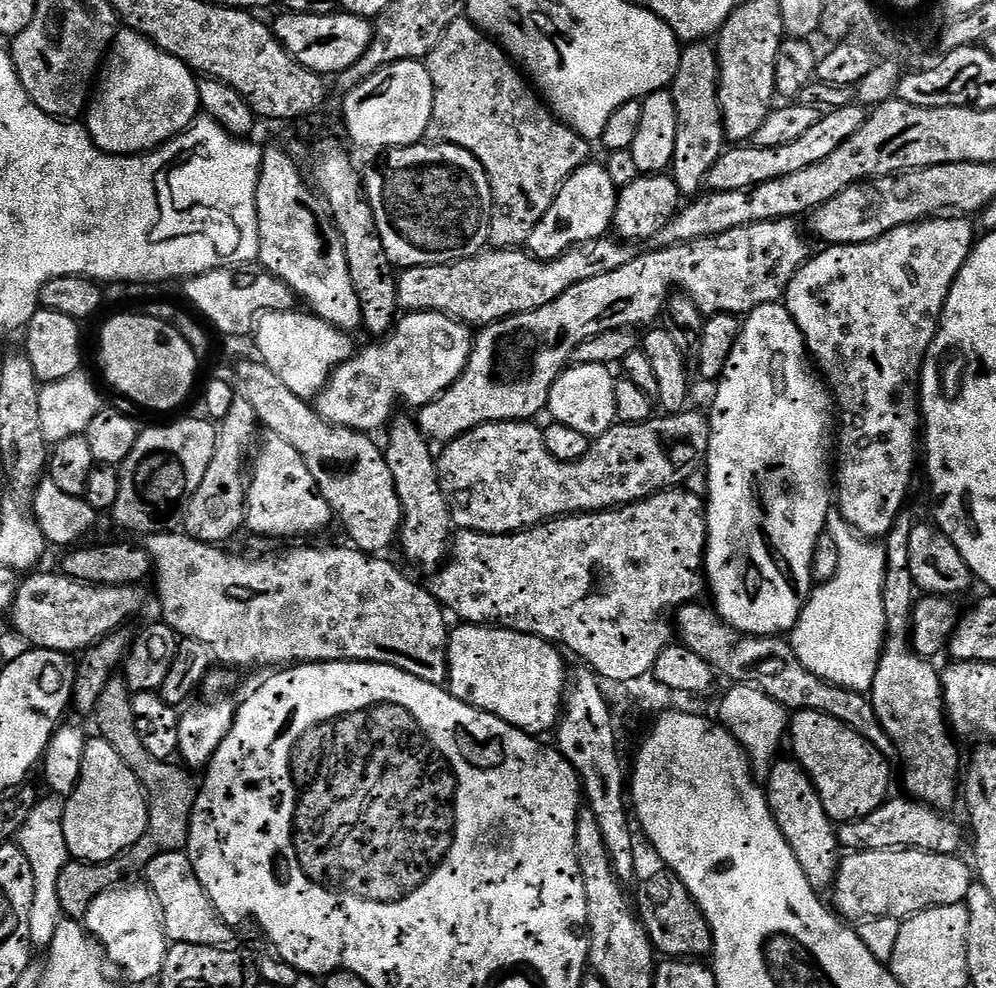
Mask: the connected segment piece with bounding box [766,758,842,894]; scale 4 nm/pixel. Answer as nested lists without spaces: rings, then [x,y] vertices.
[[[777,759],[766,777],[766,795],[778,830],[782,830],[790,850],[794,850],[794,858],[798,858],[798,866],[802,866],[810,886],[821,894],[827,893],[835,885],[842,849],[837,825],[826,814],[826,806],[822,806],[808,772],[795,759]]]

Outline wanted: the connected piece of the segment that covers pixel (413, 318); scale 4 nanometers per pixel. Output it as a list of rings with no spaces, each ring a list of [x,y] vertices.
[[[410,312],[401,315],[386,342],[372,342],[369,348],[364,348],[361,352],[359,349],[345,364],[339,364],[328,380],[328,385],[316,397],[314,407],[323,420],[332,424],[341,424],[356,432],[376,434],[380,427],[383,429],[393,419],[397,411],[396,400],[405,400],[406,403],[413,404],[413,409],[419,410],[447,392],[448,387],[464,372],[472,353],[473,339],[474,332],[469,325],[461,324],[453,316],[441,312]]]

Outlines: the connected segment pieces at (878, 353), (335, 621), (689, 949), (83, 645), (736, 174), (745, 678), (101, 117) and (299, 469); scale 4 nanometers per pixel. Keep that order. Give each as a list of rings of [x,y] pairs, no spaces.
[[[941,214],[935,218],[920,220],[916,224],[898,226],[894,230],[890,230],[886,234],[882,234],[882,238],[874,238],[870,242],[862,242],[861,244],[833,244],[831,246],[825,247],[823,249],[825,252],[820,252],[817,254],[817,256],[815,253],[815,255],[813,255],[811,258],[805,260],[804,265],[802,265],[794,274],[794,278],[790,282],[790,286],[788,287],[786,293],[786,307],[788,313],[790,313],[791,316],[796,319],[796,325],[798,326],[798,330],[801,334],[804,335],[804,345],[808,347],[811,359],[814,361],[815,367],[819,369],[819,371],[822,373],[823,379],[826,381],[827,387],[830,389],[834,397],[834,404],[835,407],[838,409],[838,428],[839,431],[840,428],[842,431],[844,431],[841,436],[840,433],[838,436],[838,456],[840,452],[840,468],[838,464],[838,512],[839,515],[844,517],[844,521],[847,522],[850,528],[856,529],[856,531],[865,538],[887,537],[888,533],[891,531],[892,527],[895,524],[895,519],[898,518],[900,512],[903,511],[903,509],[906,507],[910,500],[908,499],[908,491],[910,491],[912,488],[912,475],[914,475],[916,472],[916,444],[918,448],[918,429],[921,427],[922,424],[922,412],[921,409],[918,407],[918,377],[920,374],[920,369],[924,363],[924,355],[927,354],[928,348],[934,342],[936,332],[940,328],[940,315],[942,314],[942,310],[944,309],[944,303],[946,302],[946,298],[950,294],[950,286],[954,282],[954,278],[958,278],[958,274],[962,270],[962,266],[966,262],[966,258],[972,253],[973,247],[978,239],[977,229],[974,227],[974,224],[974,229],[972,229],[972,224],[968,220],[971,219],[965,218],[963,215],[960,214]]]
[[[177,530],[174,532],[153,532],[147,537],[148,541],[143,541],[142,546],[150,554],[152,563],[154,565],[154,581],[156,580],[156,592],[160,595],[160,612],[163,623],[170,625],[176,631],[177,636],[186,640],[197,640],[202,642],[202,646],[210,646],[213,657],[221,665],[233,666],[240,668],[268,668],[267,670],[275,669],[277,666],[295,666],[297,664],[324,664],[327,660],[357,660],[358,662],[366,662],[367,664],[389,664],[398,670],[402,670],[406,674],[414,674],[414,678],[422,678],[422,682],[430,682],[431,684],[438,684],[441,686],[448,683],[448,633],[450,631],[450,624],[444,621],[446,617],[445,609],[440,607],[440,603],[436,601],[431,591],[427,587],[419,588],[414,581],[408,576],[403,576],[390,561],[384,560],[388,558],[381,558],[376,554],[369,554],[360,551],[355,546],[347,546],[348,548],[296,548],[293,552],[284,552],[281,556],[256,556],[251,560],[248,556],[235,556],[232,552],[223,552],[225,549],[220,546],[213,546],[211,544],[202,544],[194,537],[185,534],[183,531]]]
[[[663,870],[664,872],[656,872],[644,885],[640,888],[640,893],[634,896],[634,904],[638,909],[640,921],[643,922],[648,936],[652,939],[652,947],[661,957],[664,958],[702,958],[702,950],[706,950],[706,946],[713,946],[712,934],[706,934],[706,925],[708,922],[702,922],[702,917],[696,914],[690,904],[689,898],[686,898],[682,890],[683,882],[679,880],[671,870]]]
[[[39,572],[25,575],[19,581],[10,613],[11,627],[19,636],[25,636],[32,648],[65,654],[83,653],[112,632],[121,631],[124,623],[138,615],[144,604],[143,587],[140,586],[127,584],[119,588],[84,584],[63,574]]]
[[[853,102],[845,108],[834,108],[825,111],[802,138],[794,142],[786,142],[786,146],[777,148],[757,148],[755,146],[732,146],[721,154],[708,175],[706,184],[713,192],[726,190],[746,190],[762,182],[770,182],[774,178],[786,178],[786,174],[798,174],[798,170],[806,170],[806,166],[814,166],[814,162],[822,162],[846,138],[850,138],[864,124],[866,112],[859,103]]]
[[[693,602],[675,609],[674,628],[678,633],[679,643],[694,650],[694,654],[702,654],[702,658],[706,658],[721,677],[729,676],[732,684],[750,684],[760,688],[765,694],[772,696],[780,707],[787,708],[789,713],[826,714],[850,726],[850,730],[866,738],[866,742],[873,744],[884,756],[896,756],[894,742],[890,734],[882,730],[882,722],[878,722],[878,714],[874,714],[872,701],[865,693],[826,682],[818,678],[818,674],[810,674],[810,670],[806,670],[806,666],[798,662],[798,654],[783,635],[746,636],[725,624],[715,607],[705,604]]]
[[[117,31],[102,79],[86,109],[86,127],[92,141],[113,156],[143,154],[167,144],[185,132],[201,111],[197,83],[191,68],[154,46],[142,33]]]
[[[268,434],[259,441],[254,463],[250,468],[250,479],[246,484],[244,518],[247,531],[252,531],[256,536],[312,536],[315,532],[322,531],[328,523],[333,523],[332,508],[326,498],[322,498],[322,490],[318,490],[318,482],[314,482],[310,466],[306,466],[302,454],[298,454],[298,450],[294,450],[294,446],[286,442],[286,438]]]

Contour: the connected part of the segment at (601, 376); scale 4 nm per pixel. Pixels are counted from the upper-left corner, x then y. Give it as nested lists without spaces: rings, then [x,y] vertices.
[[[572,364],[564,369],[563,374],[556,379],[548,399],[547,415],[552,415],[551,419],[562,426],[571,426],[574,430],[579,430],[581,434],[586,434],[590,438],[595,438],[606,434],[616,423],[616,381],[617,377],[612,376],[613,369],[606,364]]]

